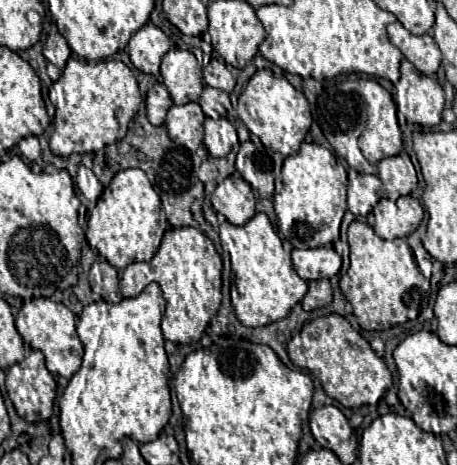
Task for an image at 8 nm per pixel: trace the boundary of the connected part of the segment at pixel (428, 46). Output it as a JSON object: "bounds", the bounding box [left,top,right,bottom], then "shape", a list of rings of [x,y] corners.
{"bounds":[387,22,441,76],"shape":[[[399,22],[387,26],[389,40],[403,52],[403,56],[425,76],[433,76],[441,62],[439,46],[435,44],[433,36],[423,34],[415,36],[409,30],[405,30]]]}

